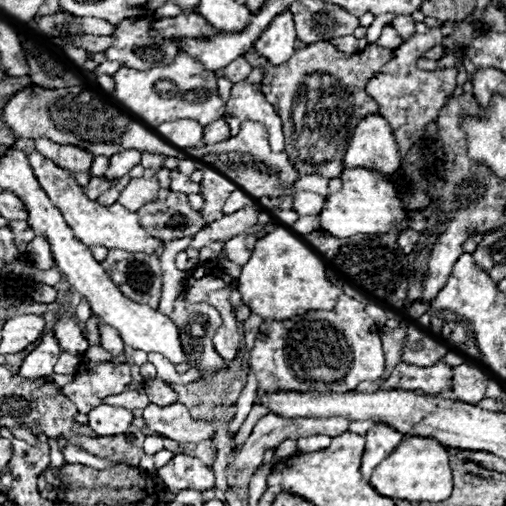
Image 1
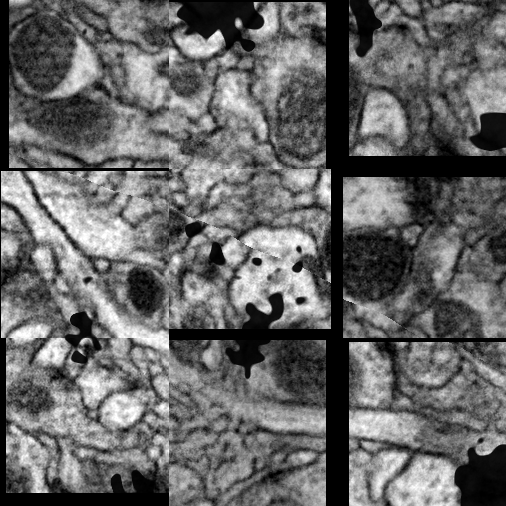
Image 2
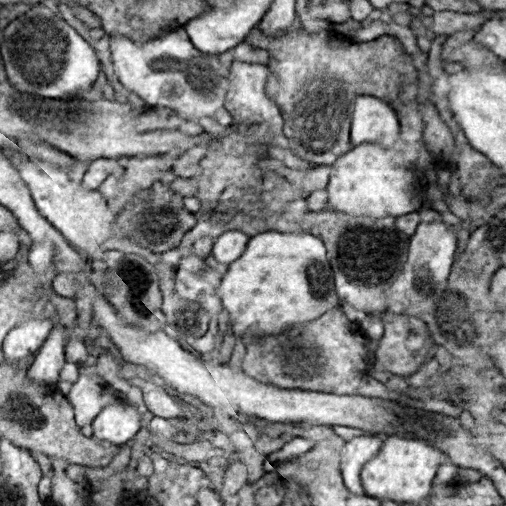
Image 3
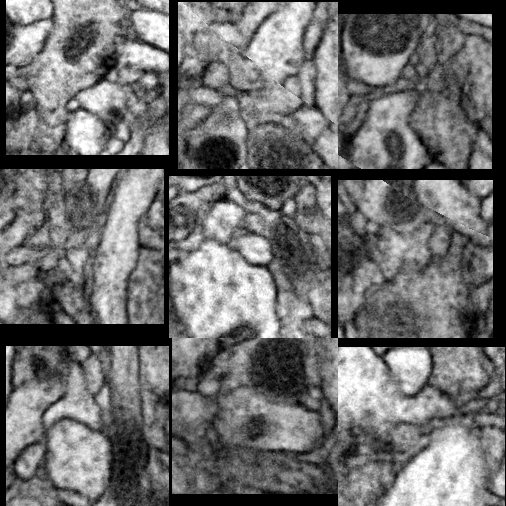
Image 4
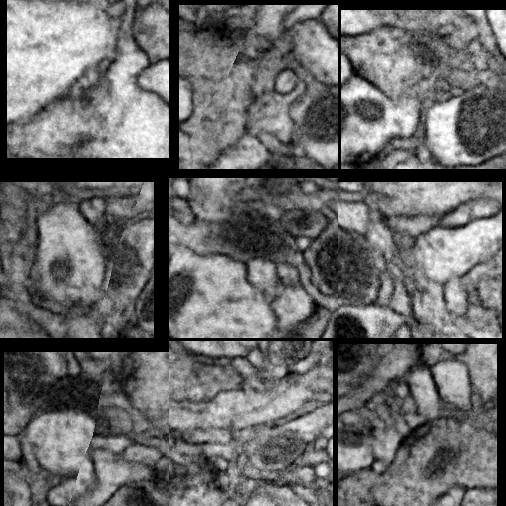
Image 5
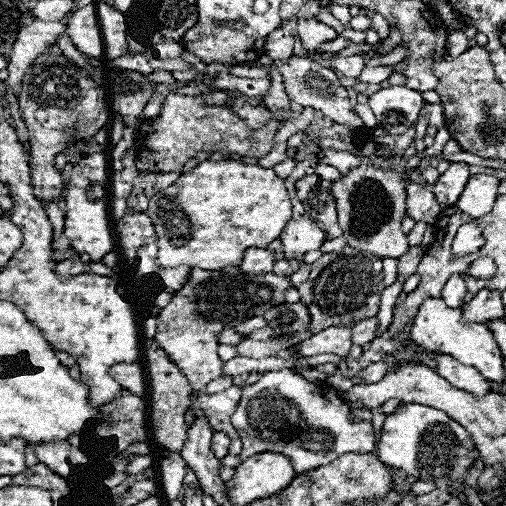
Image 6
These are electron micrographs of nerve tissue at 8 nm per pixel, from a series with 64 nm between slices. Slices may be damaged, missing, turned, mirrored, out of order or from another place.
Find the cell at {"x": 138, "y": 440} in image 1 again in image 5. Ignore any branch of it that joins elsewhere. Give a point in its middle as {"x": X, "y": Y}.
{"x": 447, "y": 452}

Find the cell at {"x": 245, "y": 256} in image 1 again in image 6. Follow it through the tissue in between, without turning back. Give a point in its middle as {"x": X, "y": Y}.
{"x": 257, "y": 261}

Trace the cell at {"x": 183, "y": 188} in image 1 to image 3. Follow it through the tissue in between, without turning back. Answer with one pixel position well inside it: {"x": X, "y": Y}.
{"x": 186, "y": 187}

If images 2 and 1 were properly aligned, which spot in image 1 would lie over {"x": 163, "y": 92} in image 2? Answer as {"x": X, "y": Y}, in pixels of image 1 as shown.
{"x": 154, "y": 108}

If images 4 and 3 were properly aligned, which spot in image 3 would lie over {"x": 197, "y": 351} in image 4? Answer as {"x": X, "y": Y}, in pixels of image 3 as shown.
{"x": 338, "y": 332}

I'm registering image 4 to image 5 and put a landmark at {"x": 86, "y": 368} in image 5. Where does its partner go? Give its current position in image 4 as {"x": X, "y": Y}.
{"x": 155, "y": 441}

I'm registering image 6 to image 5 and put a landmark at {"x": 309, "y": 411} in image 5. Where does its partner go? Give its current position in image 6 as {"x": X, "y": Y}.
{"x": 345, "y": 130}

